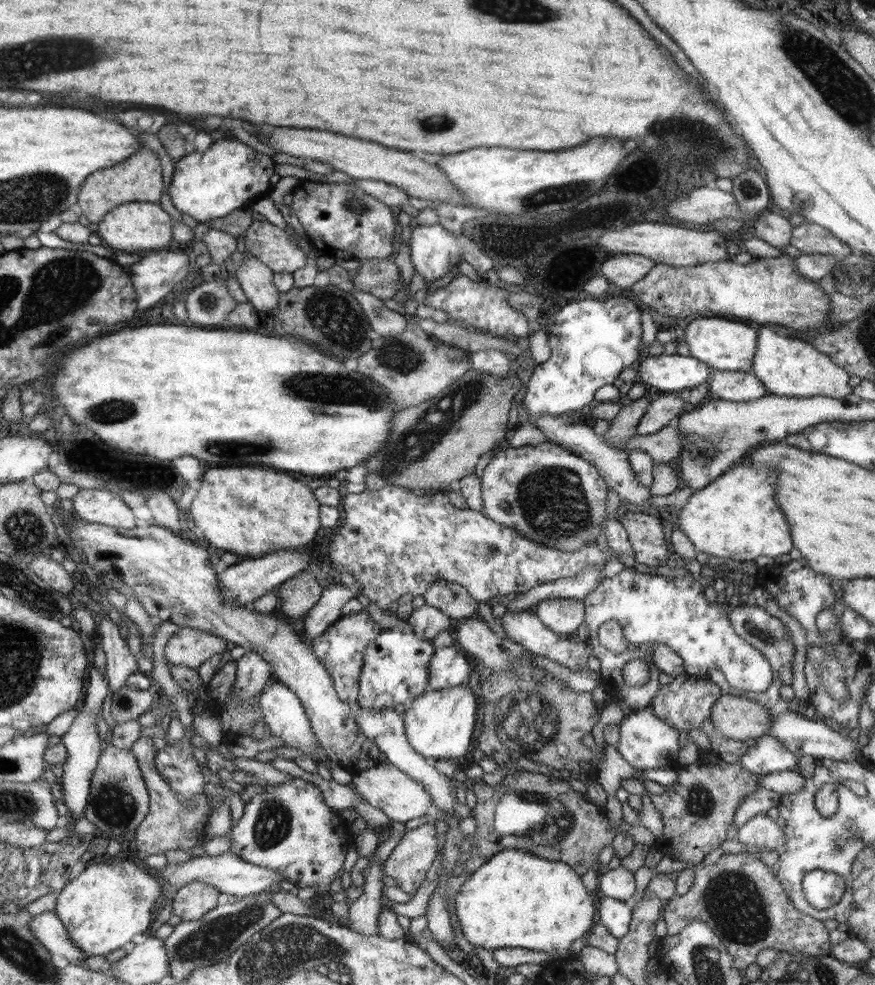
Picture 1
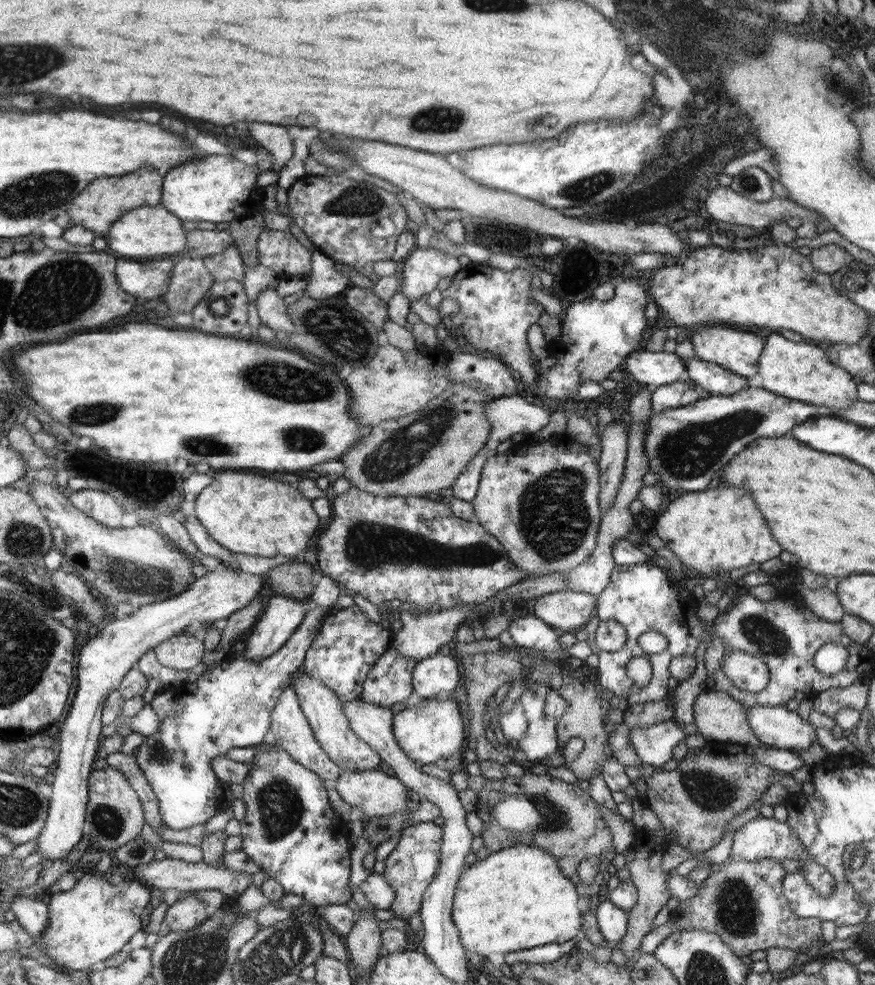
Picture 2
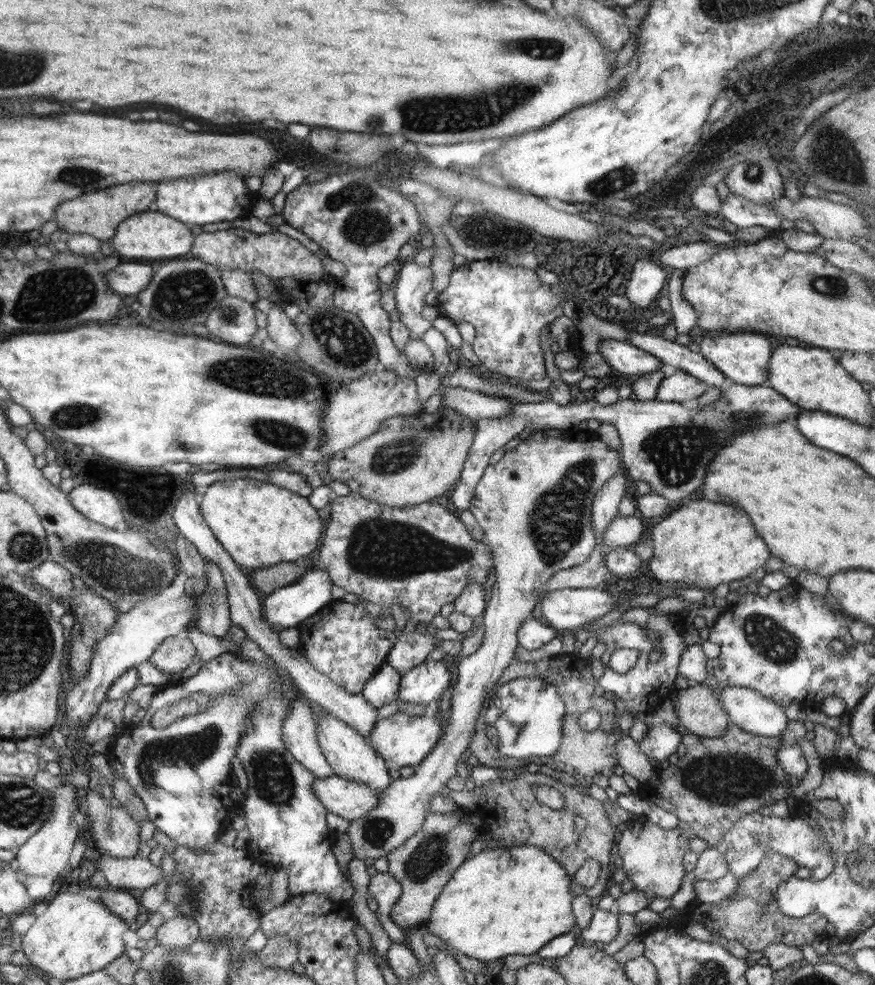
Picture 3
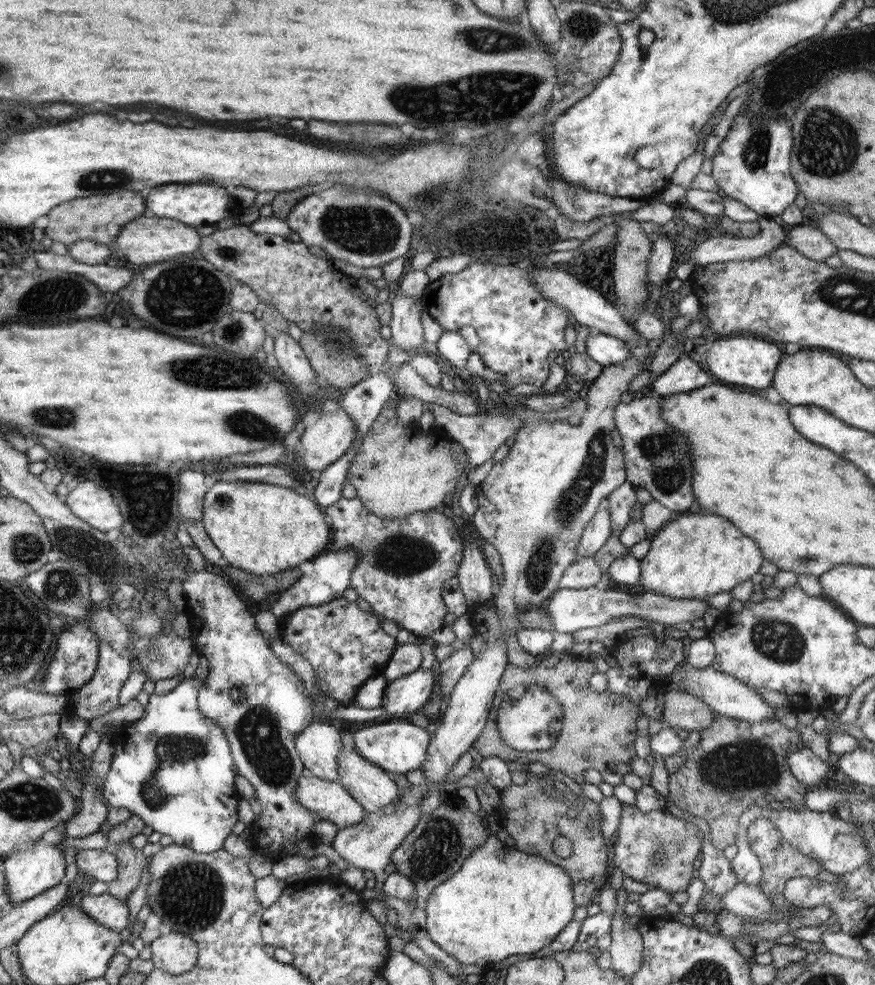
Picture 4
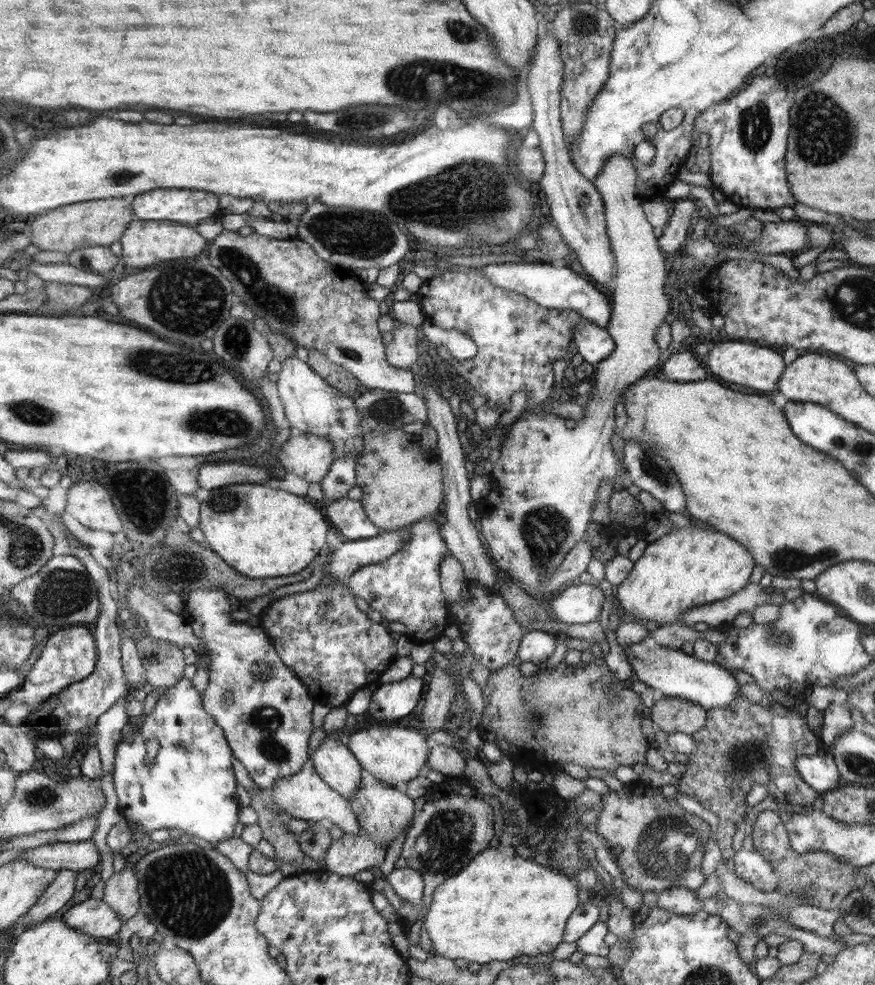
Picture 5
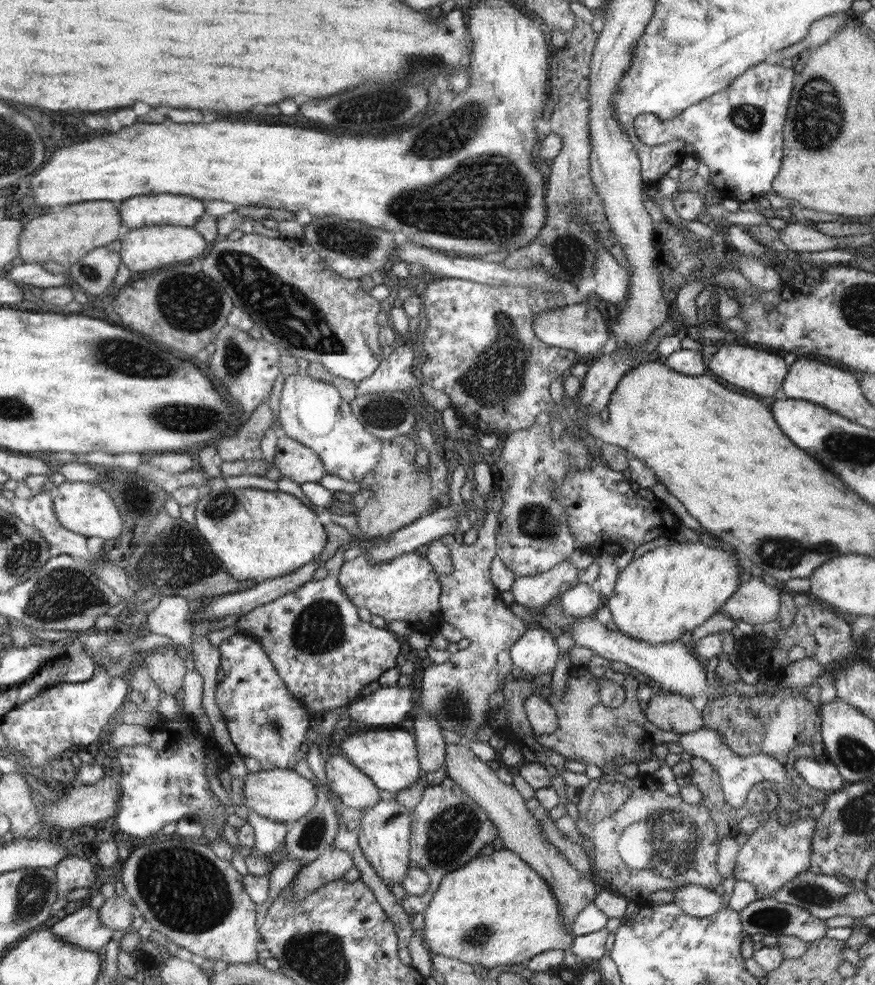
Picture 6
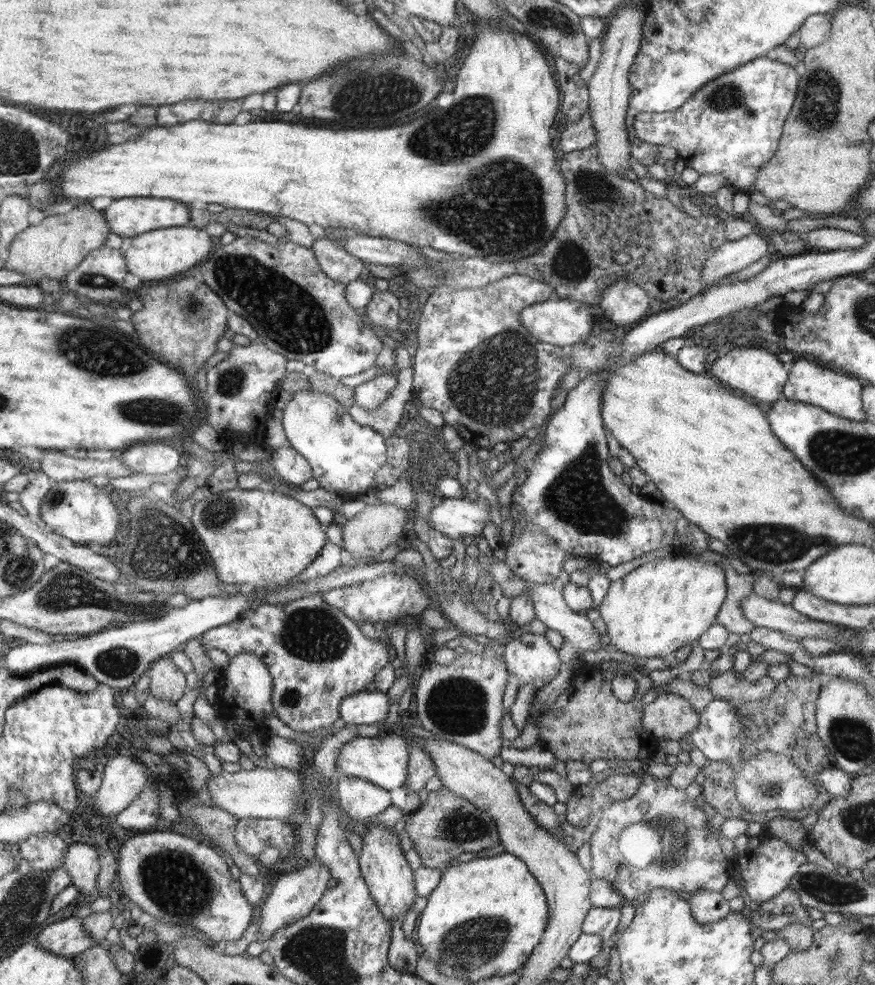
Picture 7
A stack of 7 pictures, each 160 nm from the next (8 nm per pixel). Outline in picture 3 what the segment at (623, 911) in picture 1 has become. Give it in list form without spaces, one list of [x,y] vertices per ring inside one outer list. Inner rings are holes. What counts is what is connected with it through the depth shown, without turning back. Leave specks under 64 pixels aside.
[[[597,909],[593,912],[590,924],[586,928],[581,928],[579,940],[581,944],[592,944],[601,942],[608,944],[616,938],[619,931],[618,917],[615,909],[606,911]]]

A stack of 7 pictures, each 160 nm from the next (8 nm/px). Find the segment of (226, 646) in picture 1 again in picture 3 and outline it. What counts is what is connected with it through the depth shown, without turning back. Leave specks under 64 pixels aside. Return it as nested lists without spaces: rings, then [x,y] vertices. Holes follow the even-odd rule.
[[[172,636],[158,646],[150,662],[158,670],[166,674],[178,673],[185,670],[197,655],[196,648],[185,636]]]

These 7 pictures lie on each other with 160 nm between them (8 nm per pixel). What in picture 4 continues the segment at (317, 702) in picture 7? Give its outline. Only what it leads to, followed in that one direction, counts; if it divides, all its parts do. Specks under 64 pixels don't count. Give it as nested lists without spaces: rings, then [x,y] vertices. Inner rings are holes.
[[[344,597],[338,598],[328,604],[322,606],[312,606],[300,608],[294,614],[286,616],[281,623],[282,641],[294,651],[298,651],[315,672],[317,682],[319,682],[321,690],[330,698],[334,698],[341,705],[352,704],[356,698],[357,692],[369,679],[383,676],[384,668],[390,661],[394,650],[396,649],[396,638],[388,636],[382,628],[380,628],[380,620],[376,615],[364,614],[358,606],[348,602]]]

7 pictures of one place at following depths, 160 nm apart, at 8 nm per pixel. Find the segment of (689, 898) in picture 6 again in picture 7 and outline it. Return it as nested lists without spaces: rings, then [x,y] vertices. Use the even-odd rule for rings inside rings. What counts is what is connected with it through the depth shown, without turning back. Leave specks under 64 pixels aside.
[[[700,889],[692,894],[689,900],[698,924],[720,922],[732,912],[730,901],[722,897],[720,892]]]

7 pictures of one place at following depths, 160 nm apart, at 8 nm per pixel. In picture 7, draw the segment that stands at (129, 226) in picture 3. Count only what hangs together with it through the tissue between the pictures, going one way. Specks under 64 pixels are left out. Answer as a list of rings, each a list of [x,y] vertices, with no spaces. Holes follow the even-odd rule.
[[[195,227],[164,228],[132,237],[130,246],[124,252],[134,279],[141,284],[148,284],[149,280],[162,282],[176,278],[180,272],[204,260],[212,252],[212,240],[208,233]]]

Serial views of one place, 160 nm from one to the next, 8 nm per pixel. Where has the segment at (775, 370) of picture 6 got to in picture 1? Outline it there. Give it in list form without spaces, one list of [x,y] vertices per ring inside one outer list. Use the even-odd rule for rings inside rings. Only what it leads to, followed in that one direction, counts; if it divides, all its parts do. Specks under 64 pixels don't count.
[[[714,316],[696,318],[689,322],[683,334],[692,358],[707,364],[713,370],[751,372],[756,354],[757,331],[749,324]]]

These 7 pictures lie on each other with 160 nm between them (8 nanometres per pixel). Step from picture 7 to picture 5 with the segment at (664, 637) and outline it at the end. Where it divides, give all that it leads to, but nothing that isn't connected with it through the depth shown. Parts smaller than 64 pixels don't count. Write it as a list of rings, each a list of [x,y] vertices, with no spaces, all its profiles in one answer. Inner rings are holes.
[[[694,522],[691,527],[682,527],[671,531],[666,536],[649,543],[642,556],[633,562],[633,572],[630,574],[630,576],[628,576],[628,578],[626,578],[621,585],[616,586],[615,596],[620,610],[624,611],[624,613],[630,613],[634,615],[634,617],[638,617],[640,622],[642,622],[642,625],[646,625],[646,623],[650,621],[661,626],[667,624],[673,625],[682,621],[682,615],[684,615],[686,611],[690,611],[690,609],[694,609],[696,607],[702,607],[702,605],[716,603],[718,601],[728,599],[736,592],[742,590],[744,586],[747,586],[750,583],[750,577],[753,571],[752,569],[756,565],[757,564],[754,562],[754,557],[739,542],[736,542],[734,539],[730,538],[730,536],[726,536],[726,534],[714,529],[713,527]]]

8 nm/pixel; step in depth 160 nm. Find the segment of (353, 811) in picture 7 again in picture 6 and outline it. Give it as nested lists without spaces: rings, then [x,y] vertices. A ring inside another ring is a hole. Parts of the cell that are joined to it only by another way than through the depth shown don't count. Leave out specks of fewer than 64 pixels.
[[[344,754],[331,757],[326,763],[327,779],[332,790],[339,796],[340,802],[352,810],[364,811],[379,803],[380,790],[373,780],[361,769],[356,768]]]

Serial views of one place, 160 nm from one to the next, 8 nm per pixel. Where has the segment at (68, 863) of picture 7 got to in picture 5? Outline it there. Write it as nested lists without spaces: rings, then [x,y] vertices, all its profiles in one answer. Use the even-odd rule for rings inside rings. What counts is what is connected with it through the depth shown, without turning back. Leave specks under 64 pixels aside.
[[[70,869],[57,871],[57,878],[50,883],[45,894],[23,918],[23,928],[19,928],[19,932],[12,932],[10,936],[16,937],[20,932],[44,922],[51,918],[54,912],[58,912],[64,904],[68,904],[68,900],[74,896],[78,873]]]

